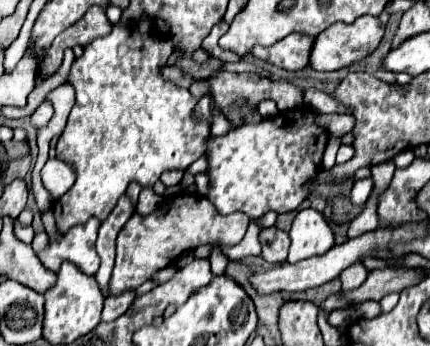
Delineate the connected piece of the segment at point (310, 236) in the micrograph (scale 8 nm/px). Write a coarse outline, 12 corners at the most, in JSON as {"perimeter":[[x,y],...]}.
{"perimeter":[[299,210],[287,262],[325,254],[333,231],[321,212]]}

